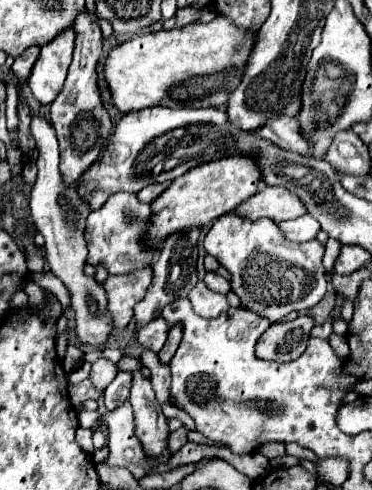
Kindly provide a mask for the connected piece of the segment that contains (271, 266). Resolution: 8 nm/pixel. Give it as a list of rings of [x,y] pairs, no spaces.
[[[223,215],[207,233],[205,249],[231,273],[231,291],[239,297],[241,307],[269,319],[269,323],[277,323],[291,311],[309,309],[317,305],[317,297],[325,295],[325,269],[321,263],[325,247],[317,239],[301,245],[287,241],[271,219],[251,223]]]

